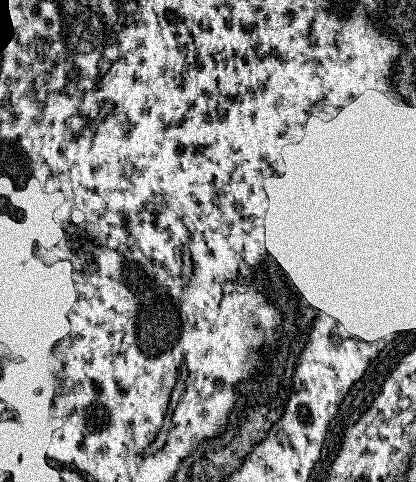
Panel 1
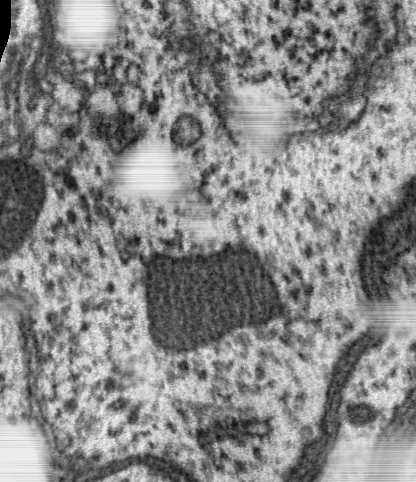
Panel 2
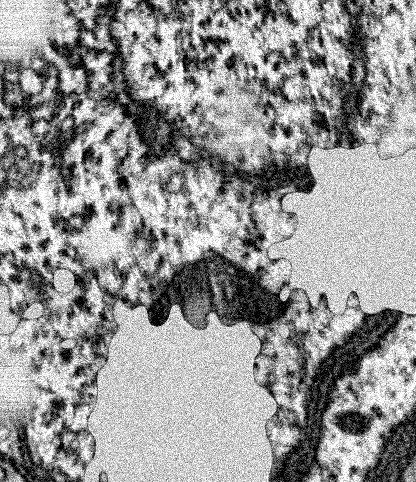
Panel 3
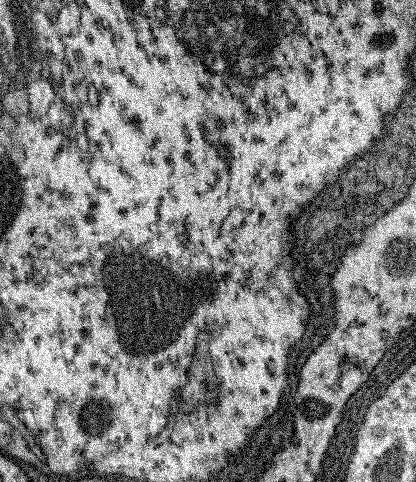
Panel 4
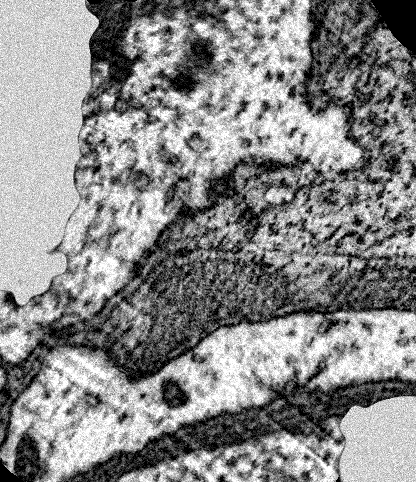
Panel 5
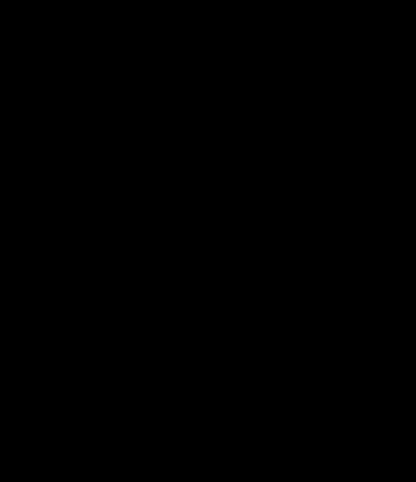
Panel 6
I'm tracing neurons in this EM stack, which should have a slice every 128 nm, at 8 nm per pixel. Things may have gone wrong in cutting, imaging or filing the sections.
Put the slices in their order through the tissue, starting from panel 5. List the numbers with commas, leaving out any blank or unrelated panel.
5, 1, 4, 2, 3

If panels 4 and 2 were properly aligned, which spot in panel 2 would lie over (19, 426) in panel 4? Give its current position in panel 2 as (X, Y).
(42, 421)

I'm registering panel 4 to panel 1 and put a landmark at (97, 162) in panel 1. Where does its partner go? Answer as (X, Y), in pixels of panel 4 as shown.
(93, 161)

